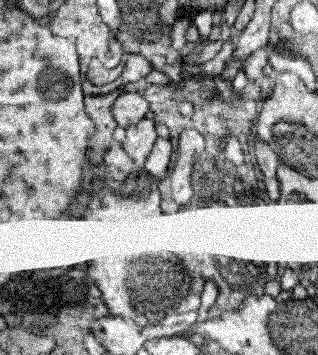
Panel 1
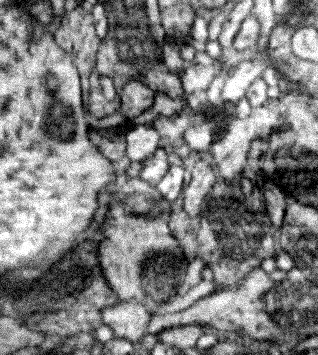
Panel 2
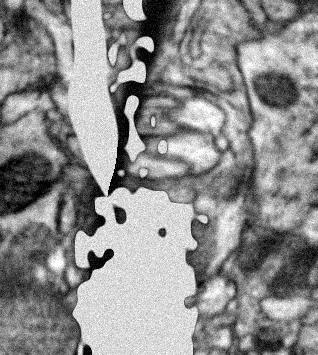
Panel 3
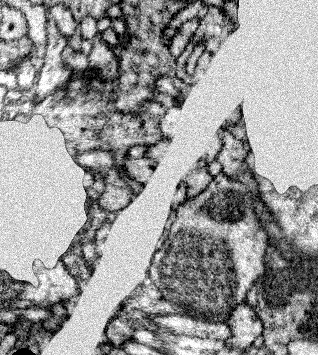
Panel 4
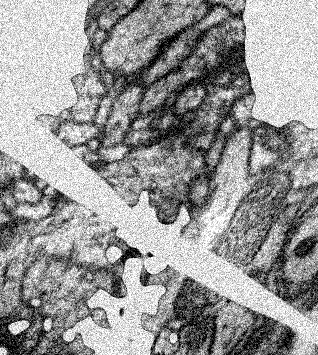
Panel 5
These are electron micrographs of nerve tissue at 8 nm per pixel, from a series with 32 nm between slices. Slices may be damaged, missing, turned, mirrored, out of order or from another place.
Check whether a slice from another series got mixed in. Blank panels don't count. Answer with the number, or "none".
5

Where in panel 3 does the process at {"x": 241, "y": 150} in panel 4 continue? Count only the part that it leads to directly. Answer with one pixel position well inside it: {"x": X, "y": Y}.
{"x": 236, "y": 131}

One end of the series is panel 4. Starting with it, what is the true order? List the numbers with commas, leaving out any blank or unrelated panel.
4, 3, 1, 2

